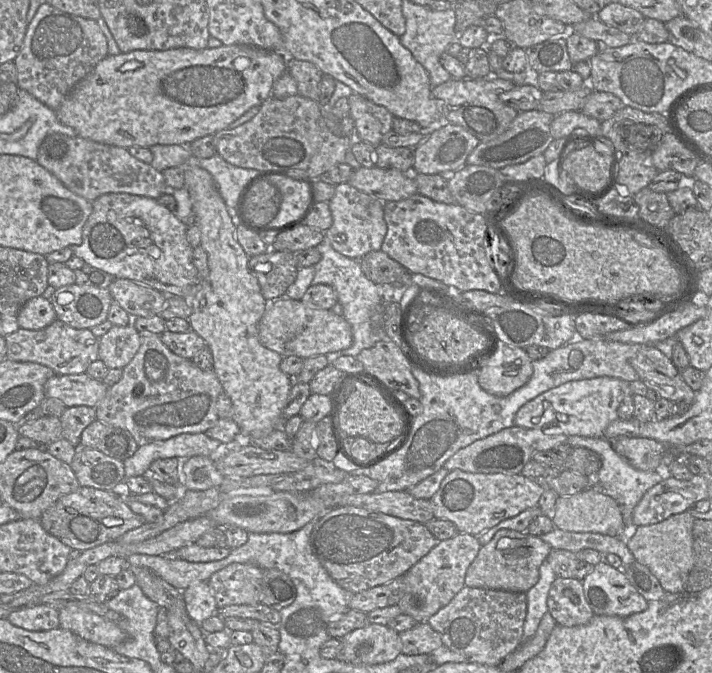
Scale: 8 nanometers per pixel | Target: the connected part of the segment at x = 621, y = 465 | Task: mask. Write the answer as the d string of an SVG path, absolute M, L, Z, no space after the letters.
M568 436L568 444L573 448L584 447L596 452L601 458L601 468L595 477L595 484L605 494L612 497L619 505L625 525L634 525L632 523L632 514L635 506L641 500L643 495L650 488L659 483L663 478L663 472L643 471L633 467L625 458L620 456L611 446L610 441L604 437L582 437L582 436Z

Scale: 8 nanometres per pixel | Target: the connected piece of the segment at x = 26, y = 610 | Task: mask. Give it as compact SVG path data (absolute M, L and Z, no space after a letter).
M35 605L16 609L7 620L28 631L48 631L59 628L59 612L49 605Z

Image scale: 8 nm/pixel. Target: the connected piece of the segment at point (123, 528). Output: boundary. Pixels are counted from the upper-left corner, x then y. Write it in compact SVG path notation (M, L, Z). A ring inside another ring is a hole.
M79 487L76 491L60 497L46 509L39 519L43 529L56 537L73 552L82 552L119 538L146 523L132 512L127 498L118 492L103 491L92 487Z

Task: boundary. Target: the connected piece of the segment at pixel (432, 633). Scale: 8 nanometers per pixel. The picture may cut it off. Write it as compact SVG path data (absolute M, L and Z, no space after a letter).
M421 622L417 626L400 632L401 650L405 655L430 655L443 645L440 634L428 622Z

